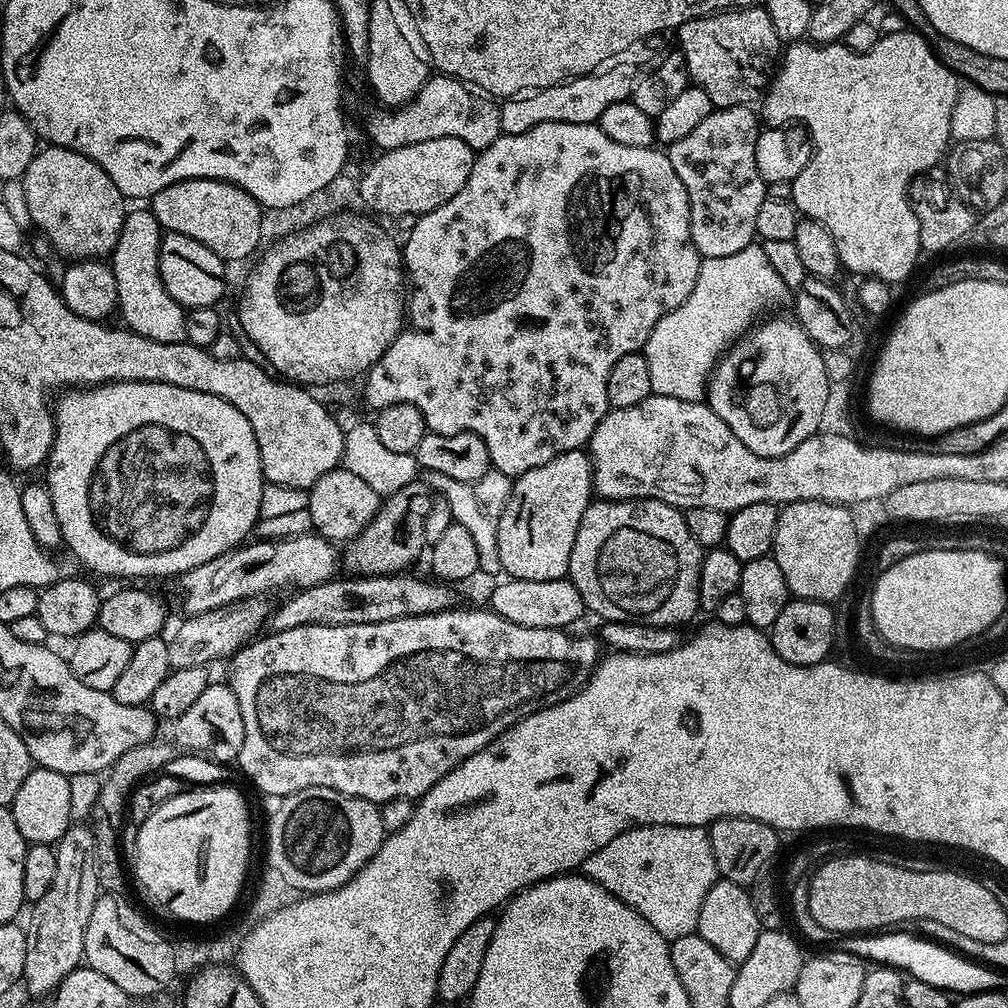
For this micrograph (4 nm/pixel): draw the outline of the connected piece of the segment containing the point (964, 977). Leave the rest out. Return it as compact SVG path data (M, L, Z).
M888 930L873 934L872 944L868 944L868 940L849 940L848 944L838 944L838 946L841 951L849 952L852 956L857 956L880 966L886 965L908 975L911 979L927 982L950 994L960 996L995 991L1001 987L1000 983L1003 982L1003 976L1005 976L997 969L962 956L935 941L899 930Z

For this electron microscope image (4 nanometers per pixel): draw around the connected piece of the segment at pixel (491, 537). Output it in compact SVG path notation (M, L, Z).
M489 470L474 482L458 482L458 478L446 478L446 474L429 472L426 480L437 493L442 494L444 501L450 506L453 521L466 526L466 530L474 538L480 572L483 575L499 577L502 569L498 556L498 524L507 499L510 498L513 477Z

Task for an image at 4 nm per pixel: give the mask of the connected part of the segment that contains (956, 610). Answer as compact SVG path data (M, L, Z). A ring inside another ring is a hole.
M927 548L883 569L870 590L873 622L881 636L900 650L955 649L963 640L982 634L1006 611L1006 568L999 559L973 548Z

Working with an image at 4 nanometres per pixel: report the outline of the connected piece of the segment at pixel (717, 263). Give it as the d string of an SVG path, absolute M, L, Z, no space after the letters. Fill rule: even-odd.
M753 242L738 250L738 254L726 254L726 258L701 259L698 282L694 282L690 298L686 298L682 306L670 310L670 314L654 326L642 355L646 358L646 366L650 366L650 386L655 395L686 402L703 401L708 377L717 360L733 341L753 327L756 311L763 304L783 298L784 280L759 246Z

